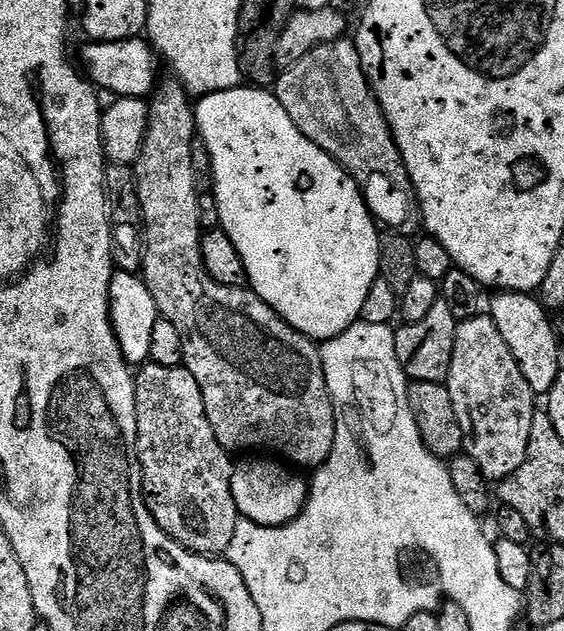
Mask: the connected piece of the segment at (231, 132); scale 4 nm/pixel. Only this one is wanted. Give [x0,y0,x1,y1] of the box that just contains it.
[195,84,381,344]

